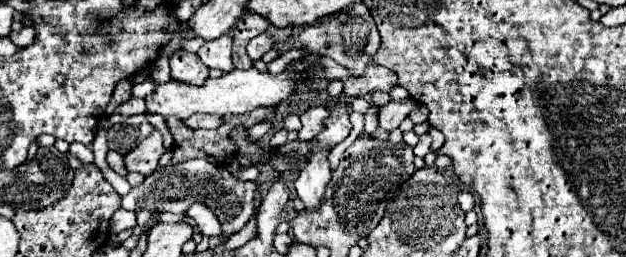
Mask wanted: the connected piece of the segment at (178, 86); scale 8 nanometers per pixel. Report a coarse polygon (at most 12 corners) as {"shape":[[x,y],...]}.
{"shape":[[234,69],[204,85],[160,83],[150,115],[232,115],[288,99],[306,71]]}

